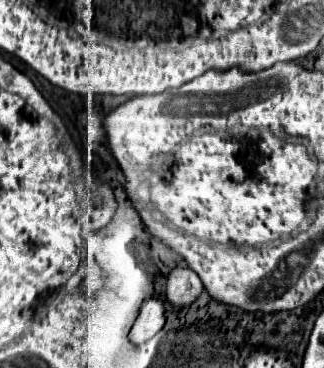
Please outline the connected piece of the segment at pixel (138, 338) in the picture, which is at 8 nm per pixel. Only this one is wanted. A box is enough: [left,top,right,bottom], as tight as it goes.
[129,298,165,346]

